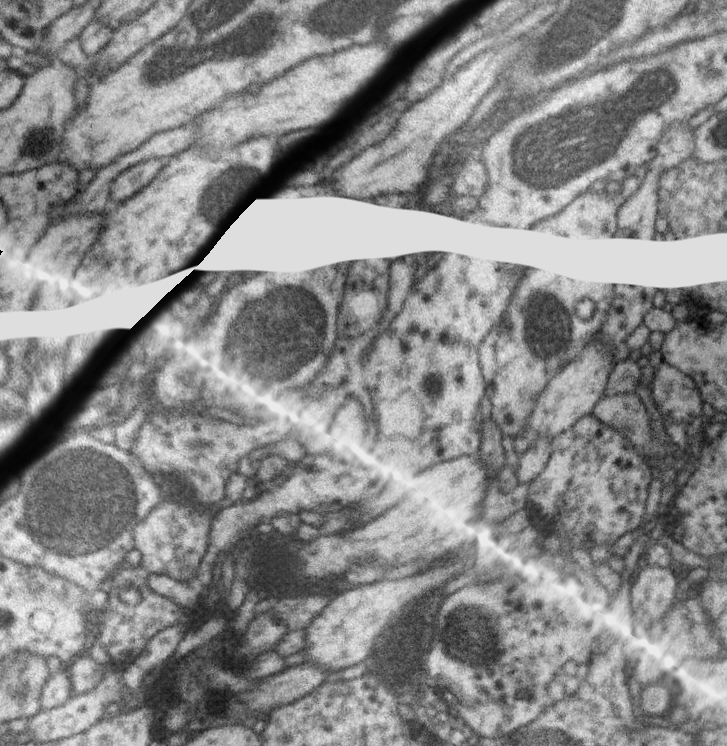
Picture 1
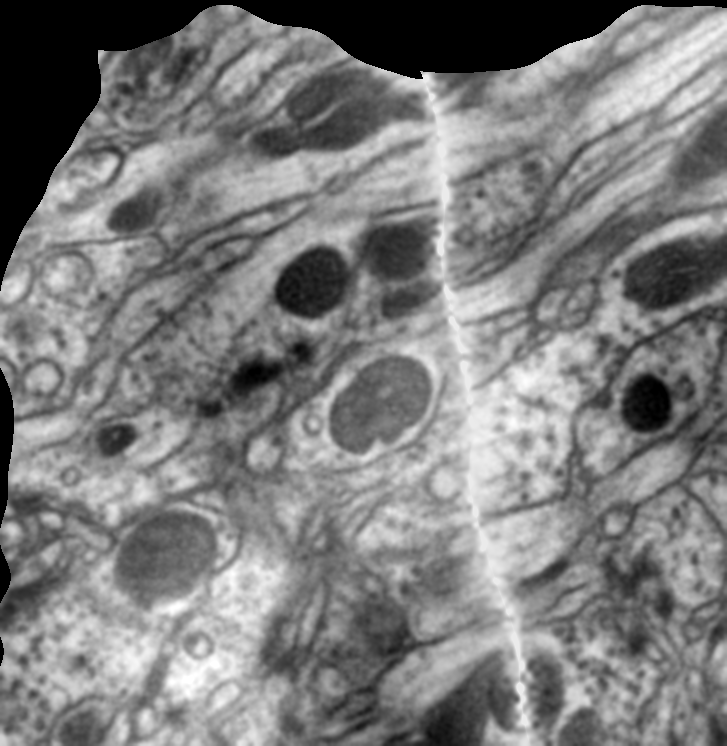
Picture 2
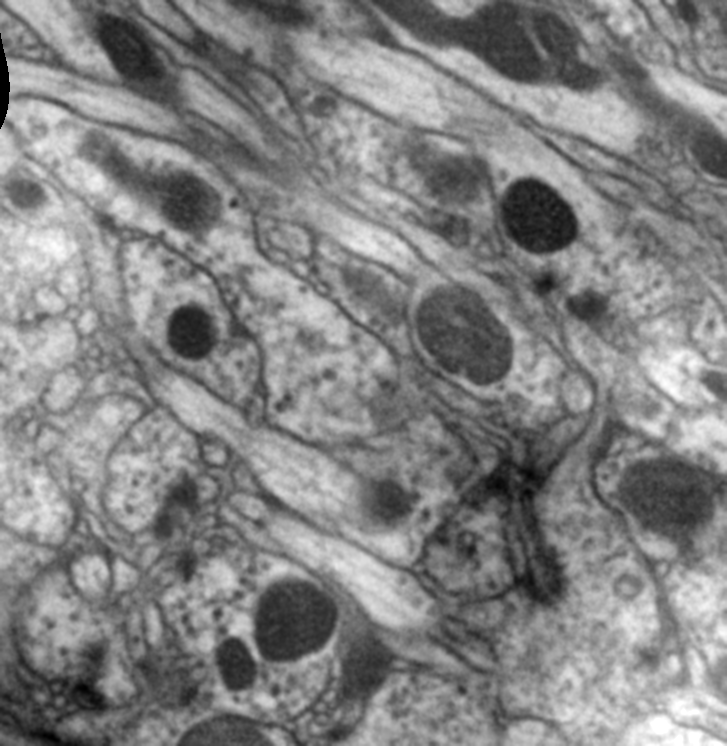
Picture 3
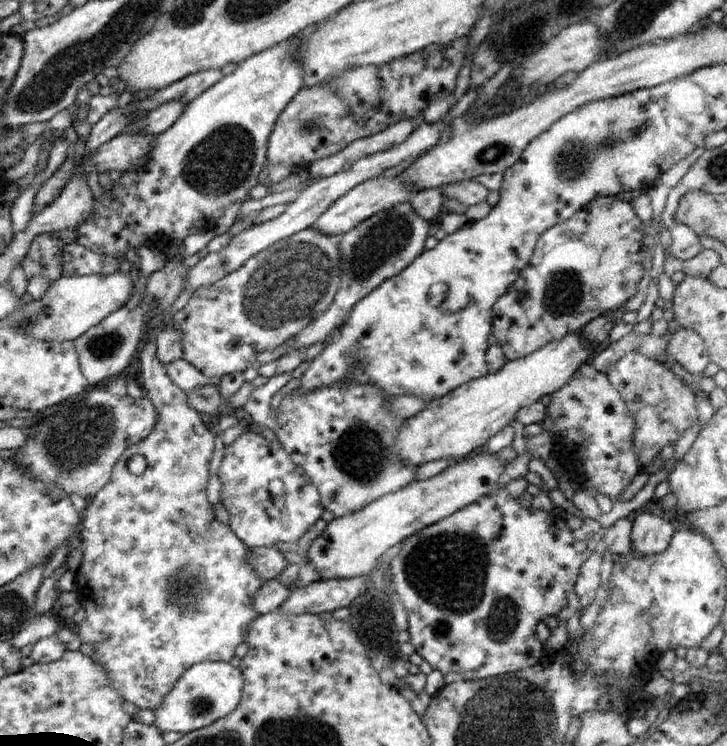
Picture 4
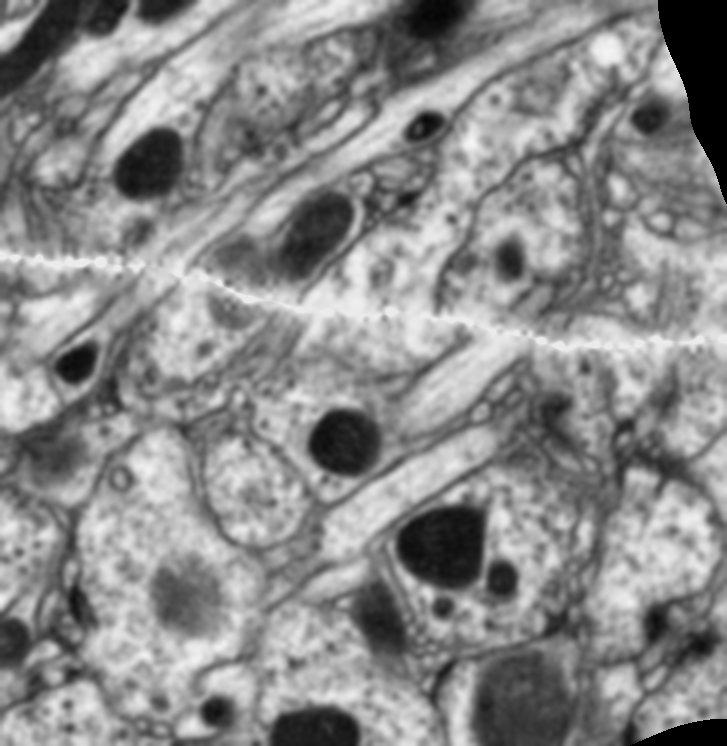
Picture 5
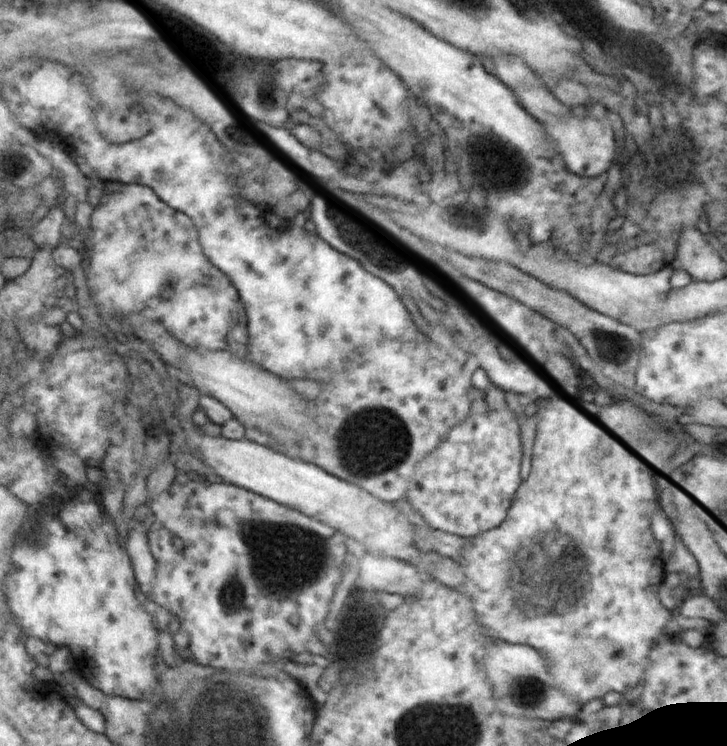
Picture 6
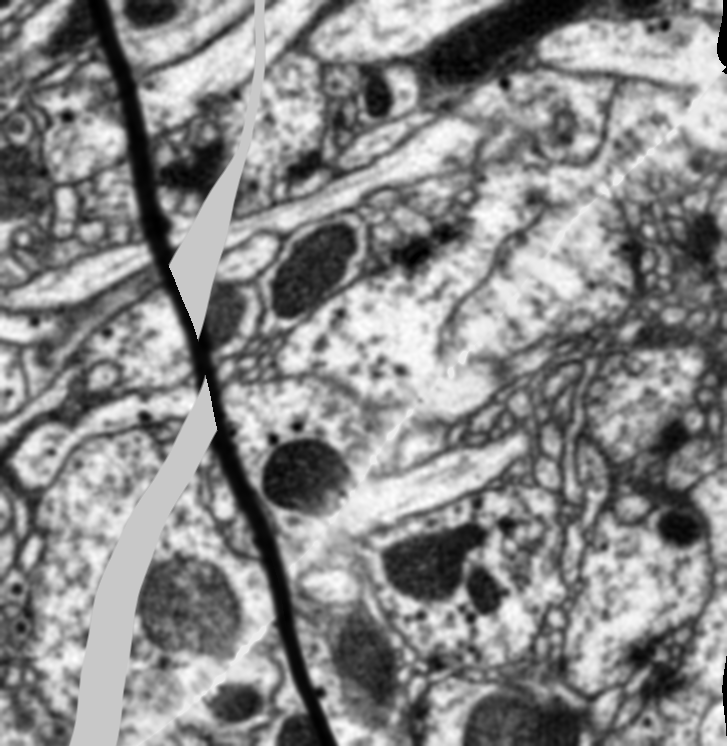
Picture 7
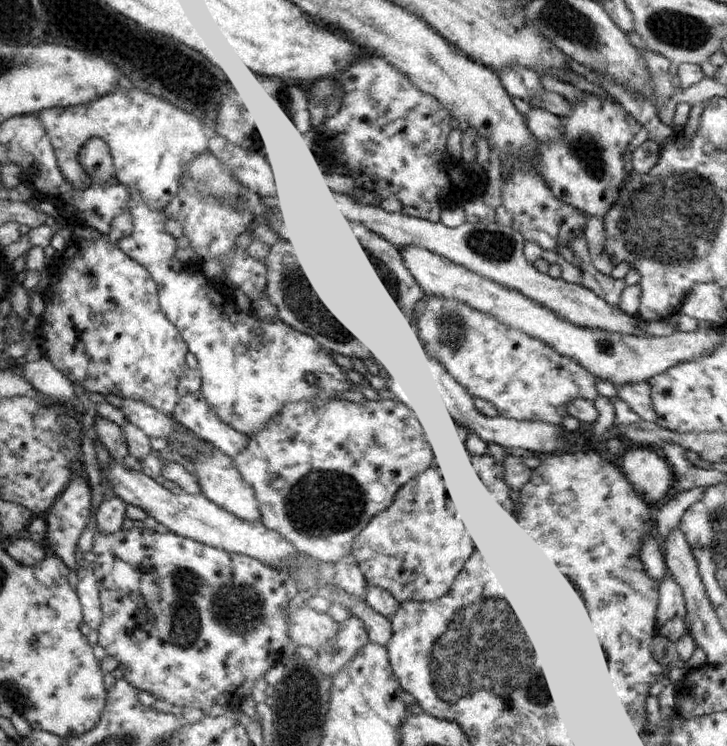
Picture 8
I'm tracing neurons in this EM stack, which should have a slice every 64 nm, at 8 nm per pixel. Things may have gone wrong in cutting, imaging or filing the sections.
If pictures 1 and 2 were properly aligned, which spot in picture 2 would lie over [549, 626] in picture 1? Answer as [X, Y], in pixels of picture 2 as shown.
[601, 684]

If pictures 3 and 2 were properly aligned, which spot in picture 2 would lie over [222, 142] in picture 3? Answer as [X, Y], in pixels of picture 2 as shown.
[632, 214]

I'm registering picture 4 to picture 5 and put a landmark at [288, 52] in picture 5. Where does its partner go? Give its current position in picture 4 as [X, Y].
[371, 63]

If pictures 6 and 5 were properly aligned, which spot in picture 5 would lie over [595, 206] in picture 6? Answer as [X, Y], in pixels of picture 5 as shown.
[59, 220]

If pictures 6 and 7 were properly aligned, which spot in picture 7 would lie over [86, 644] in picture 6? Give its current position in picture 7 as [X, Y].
[629, 639]

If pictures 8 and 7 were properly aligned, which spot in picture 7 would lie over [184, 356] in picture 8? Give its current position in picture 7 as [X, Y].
[458, 321]

